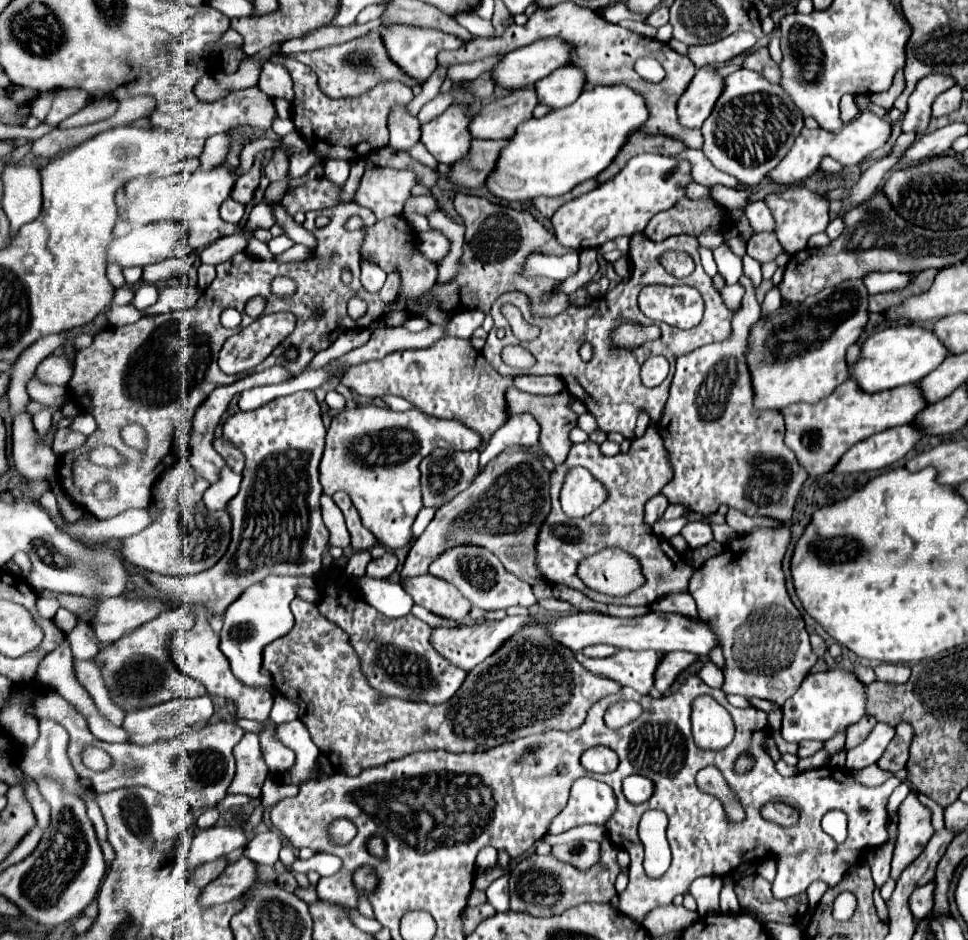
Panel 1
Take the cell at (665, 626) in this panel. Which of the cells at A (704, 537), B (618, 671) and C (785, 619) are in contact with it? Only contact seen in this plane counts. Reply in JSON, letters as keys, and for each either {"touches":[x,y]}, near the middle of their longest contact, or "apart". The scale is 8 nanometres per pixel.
{"A":"apart","B":{"touches":[643,649]},"C":{"touches":[713,630]}}

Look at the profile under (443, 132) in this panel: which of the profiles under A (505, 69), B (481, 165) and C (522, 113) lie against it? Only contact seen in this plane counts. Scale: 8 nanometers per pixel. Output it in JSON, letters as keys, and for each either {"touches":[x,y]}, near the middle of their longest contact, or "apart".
{"A":"apart","B":{"touches":[466,155]},"C":{"touches":[469,128]}}

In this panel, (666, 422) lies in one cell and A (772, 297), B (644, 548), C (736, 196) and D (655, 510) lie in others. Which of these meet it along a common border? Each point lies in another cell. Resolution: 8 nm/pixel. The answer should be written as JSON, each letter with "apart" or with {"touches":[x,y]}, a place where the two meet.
{"A":{"touches":[760,312]},"B":{"touches":[668,456]},"C":"apart","D":{"touches":[665,496]}}

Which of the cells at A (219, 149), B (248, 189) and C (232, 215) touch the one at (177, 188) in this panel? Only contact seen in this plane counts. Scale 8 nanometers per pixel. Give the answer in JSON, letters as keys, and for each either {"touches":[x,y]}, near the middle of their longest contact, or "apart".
{"A":{"touches":[213,168]},"B":{"touches":[233,186]},"C":{"touches":[222,217]}}

